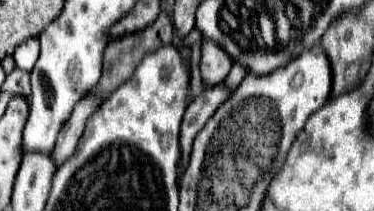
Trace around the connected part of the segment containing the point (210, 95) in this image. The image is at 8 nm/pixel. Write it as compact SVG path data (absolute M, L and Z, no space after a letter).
M223 84L213 86L213 88L205 88L203 94L199 94L197 98L191 100L191 104L185 110L183 122L181 122L181 136L179 136L179 144L181 144L181 160L177 164L177 180L181 182L181 176L189 164L189 156L193 150L193 140L197 136L197 132L205 126L205 122L213 116L213 112L217 110L217 106L229 96L229 92L225 90Z

